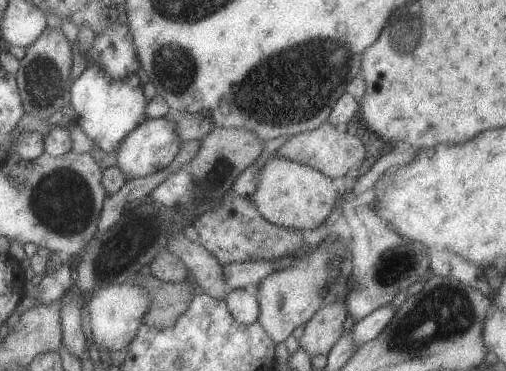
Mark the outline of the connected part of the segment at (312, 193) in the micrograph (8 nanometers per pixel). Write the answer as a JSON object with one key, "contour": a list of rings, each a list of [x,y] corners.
{"contour":[[[269,156],[265,164],[259,168],[259,174],[275,176],[271,180],[261,180],[255,184],[255,192],[250,199],[259,216],[265,221],[295,231],[305,231],[320,226],[333,211],[337,200],[337,188],[334,180],[320,174],[309,166]]]}

